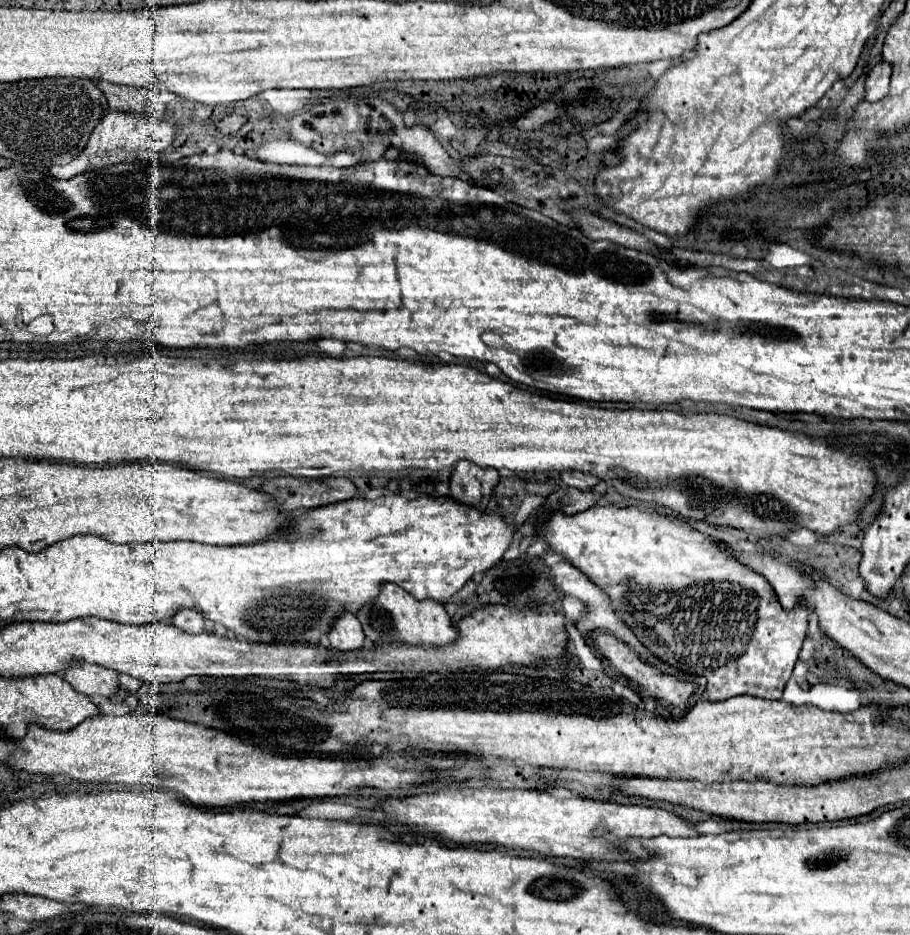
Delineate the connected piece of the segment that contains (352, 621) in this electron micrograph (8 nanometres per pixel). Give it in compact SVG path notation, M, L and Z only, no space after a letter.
M345 613L345 617L337 619L337 625L329 633L331 647L347 653L347 651L359 651L365 647L365 635L361 629L361 623L355 615Z

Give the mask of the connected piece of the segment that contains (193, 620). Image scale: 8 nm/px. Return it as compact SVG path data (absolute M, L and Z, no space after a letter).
M181 609L181 613L177 613L171 623L179 629L183 629L185 633L201 633L203 631L203 617L201 613L193 611L193 609Z

